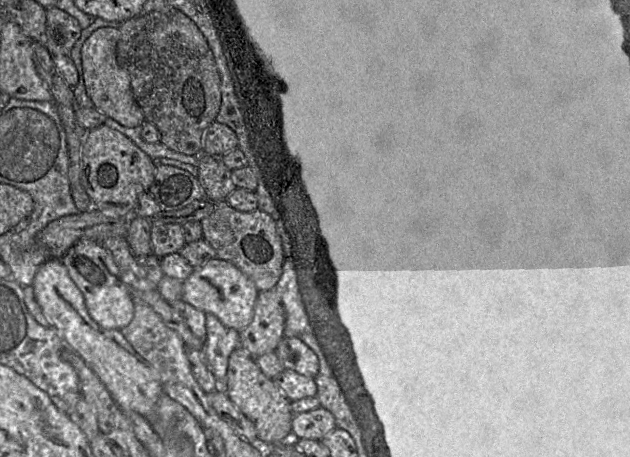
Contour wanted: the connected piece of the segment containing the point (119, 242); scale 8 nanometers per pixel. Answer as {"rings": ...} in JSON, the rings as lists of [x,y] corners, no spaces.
{"rings":[[[109,237],[99,244],[111,253],[119,269],[121,281],[131,290],[157,289],[157,286],[146,278],[139,259],[132,253],[125,237]]]}

